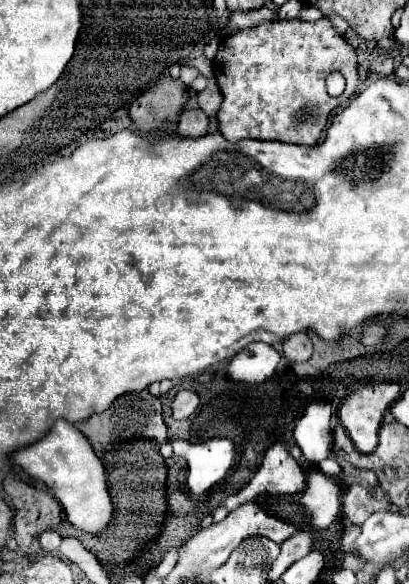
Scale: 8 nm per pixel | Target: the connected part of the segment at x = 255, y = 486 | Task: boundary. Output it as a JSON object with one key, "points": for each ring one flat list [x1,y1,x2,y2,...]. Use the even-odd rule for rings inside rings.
{"points":[[273,444,263,458,261,468,237,494,230,495,221,506,234,510,262,494,301,494,305,490,305,474,283,444]]}

